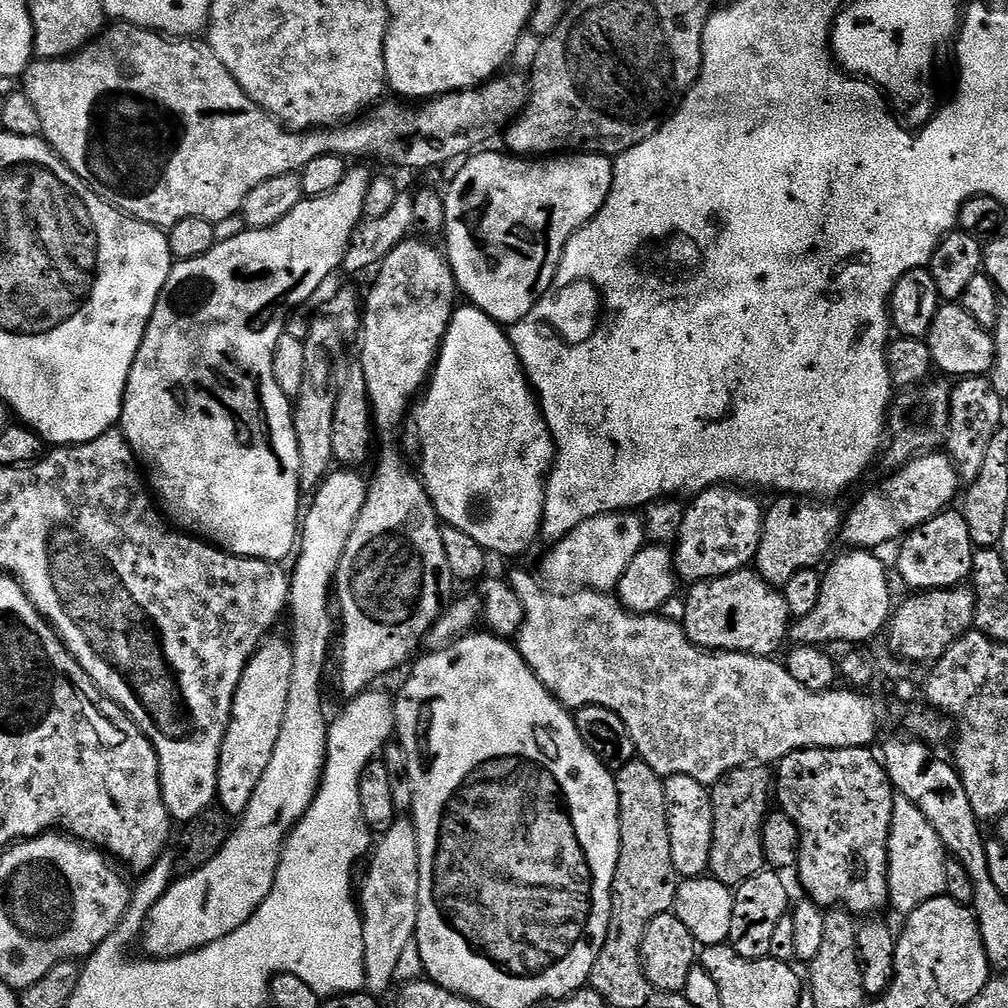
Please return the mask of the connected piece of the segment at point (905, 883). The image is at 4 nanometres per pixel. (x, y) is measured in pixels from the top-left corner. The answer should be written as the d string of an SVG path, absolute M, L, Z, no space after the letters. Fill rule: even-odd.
M897 795L888 839L888 896L891 907L907 916L918 906L946 894L946 860L944 843L913 802Z

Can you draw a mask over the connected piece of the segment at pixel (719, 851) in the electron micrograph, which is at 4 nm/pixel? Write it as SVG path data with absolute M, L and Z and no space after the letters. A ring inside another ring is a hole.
M768 766L736 768L711 785L710 791L714 806L714 838L708 872L711 879L735 890L766 868L762 850L762 826L770 811L768 800L770 804L774 792L774 772Z

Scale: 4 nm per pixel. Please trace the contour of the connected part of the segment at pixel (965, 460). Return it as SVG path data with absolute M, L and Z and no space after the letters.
M966 376L955 381L950 398L950 430L946 451L965 485L972 484L982 470L986 449L996 431L1005 423L1005 400L994 391L988 376Z

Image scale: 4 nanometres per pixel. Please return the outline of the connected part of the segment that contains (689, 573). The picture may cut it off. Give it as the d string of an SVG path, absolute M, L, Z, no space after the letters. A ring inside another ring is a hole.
M717 486L699 493L693 499L696 501L687 505L680 539L674 545L676 574L681 581L693 585L700 580L722 578L741 572L755 561L766 508L751 494L736 486Z

